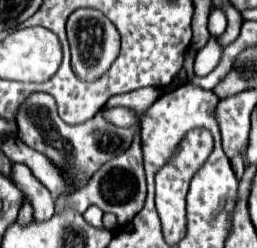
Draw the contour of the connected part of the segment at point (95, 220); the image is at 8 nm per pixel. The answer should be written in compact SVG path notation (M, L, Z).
M89 207L85 213L83 213L83 217L85 217L85 221L87 223L91 223L91 225L95 225L95 227L103 227L103 211L99 211L99 207Z

